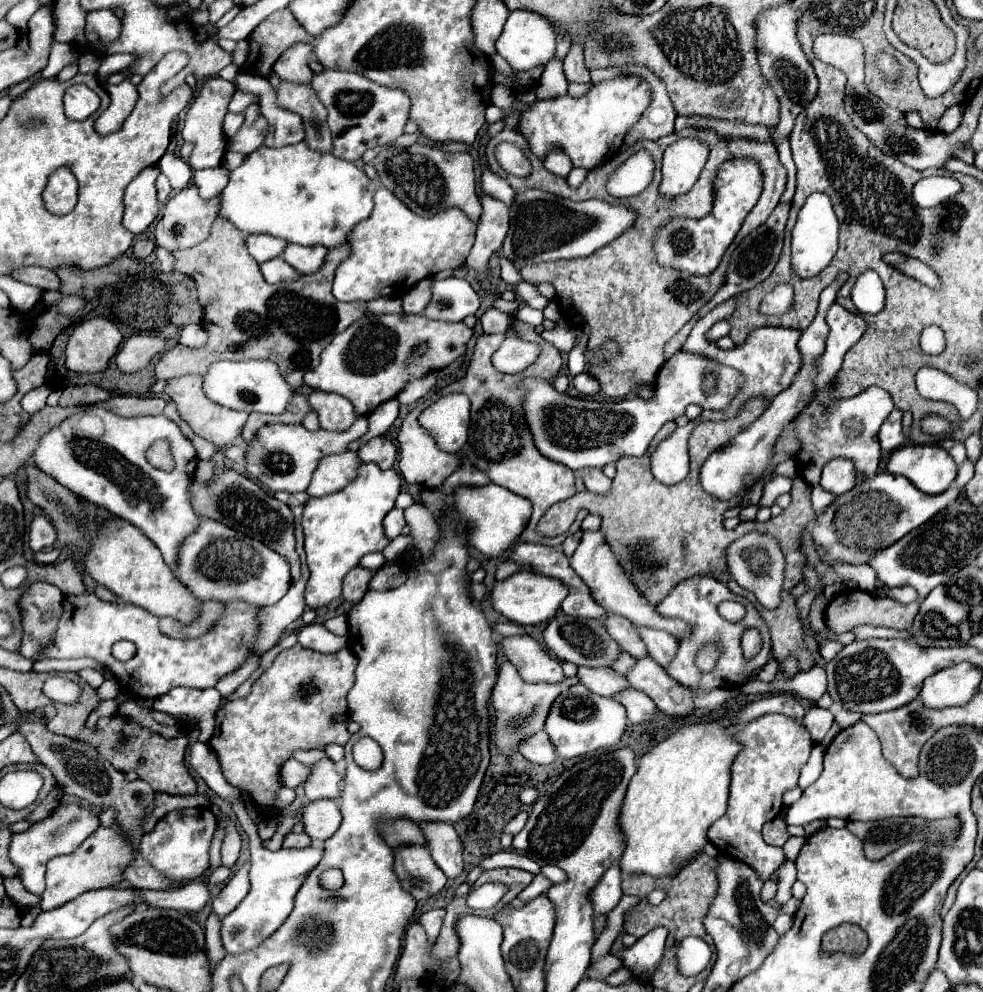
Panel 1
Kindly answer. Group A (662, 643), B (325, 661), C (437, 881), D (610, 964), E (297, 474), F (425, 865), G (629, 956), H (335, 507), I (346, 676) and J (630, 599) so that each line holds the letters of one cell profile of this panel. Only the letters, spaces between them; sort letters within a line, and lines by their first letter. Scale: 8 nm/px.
A
B I
C F
D
E
G
H
J

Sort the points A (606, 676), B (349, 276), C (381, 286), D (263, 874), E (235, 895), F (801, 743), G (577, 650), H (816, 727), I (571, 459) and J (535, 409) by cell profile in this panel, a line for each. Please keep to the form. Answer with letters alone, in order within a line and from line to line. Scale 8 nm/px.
A
B C
D
E
F
G
H
I J

